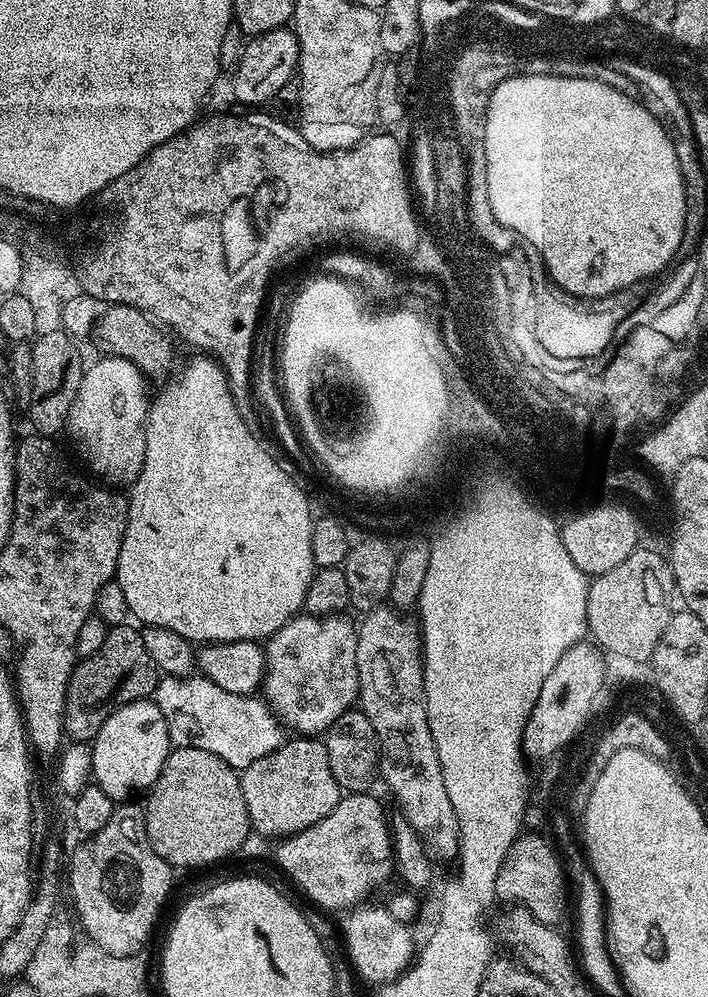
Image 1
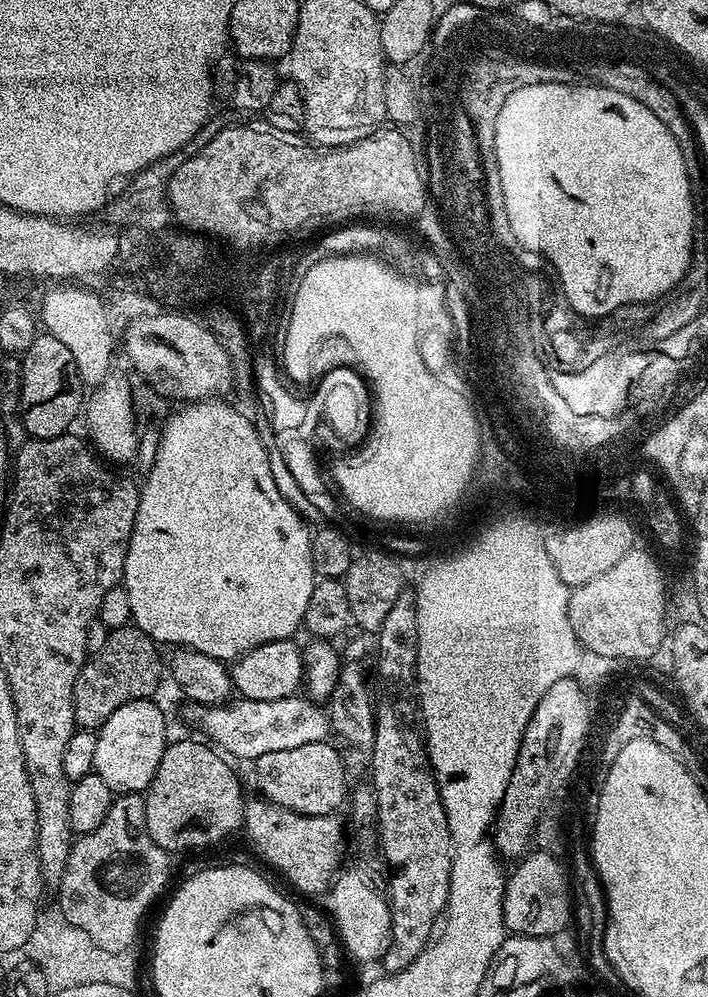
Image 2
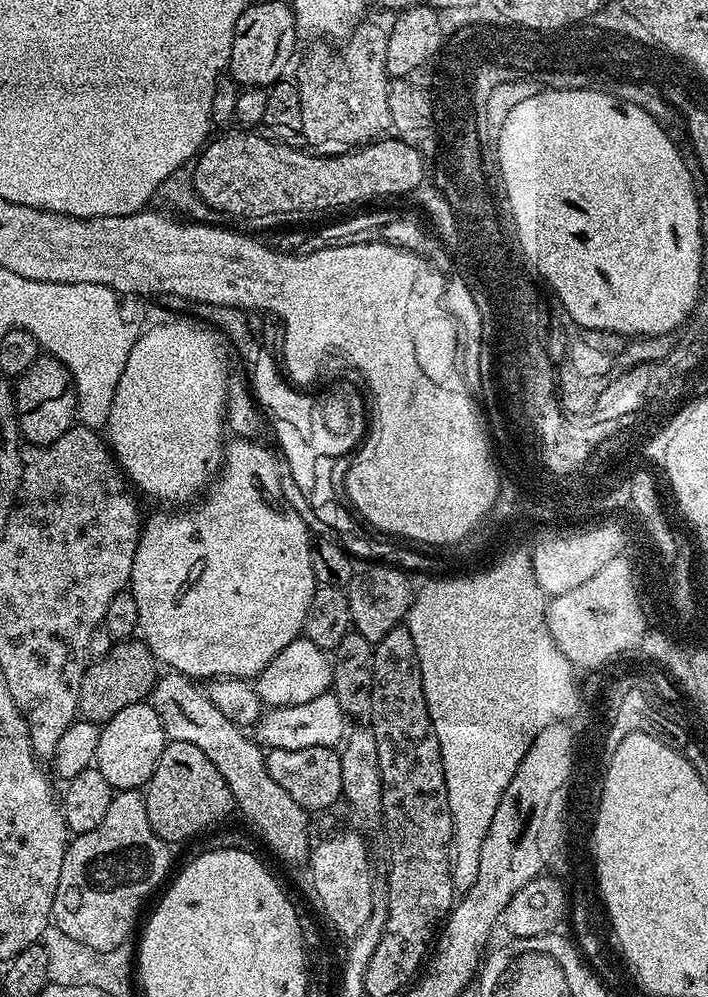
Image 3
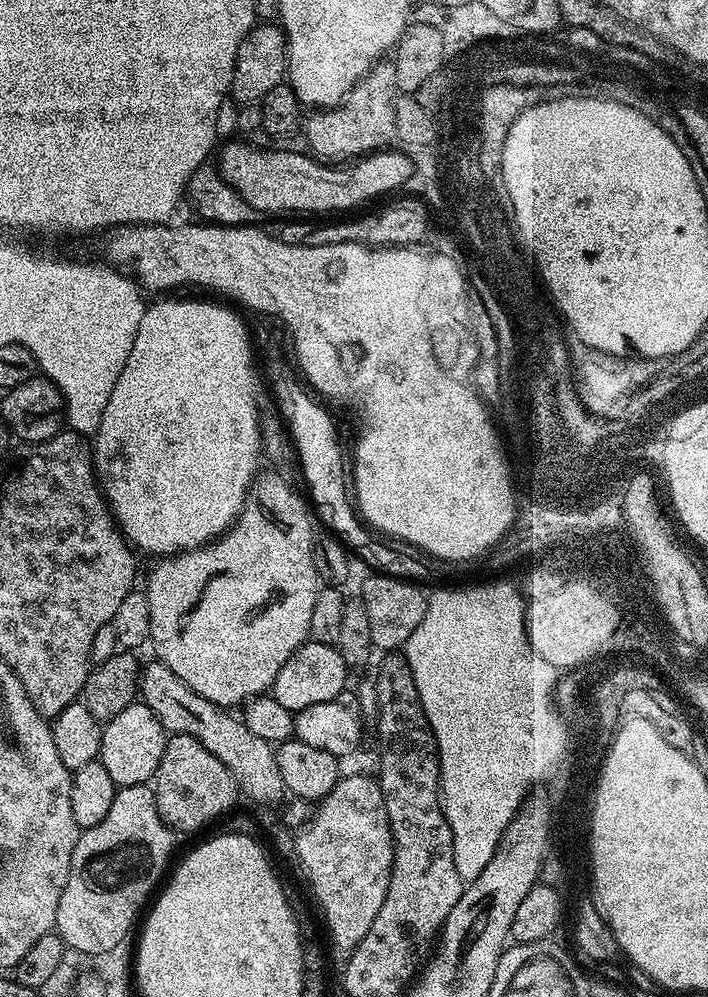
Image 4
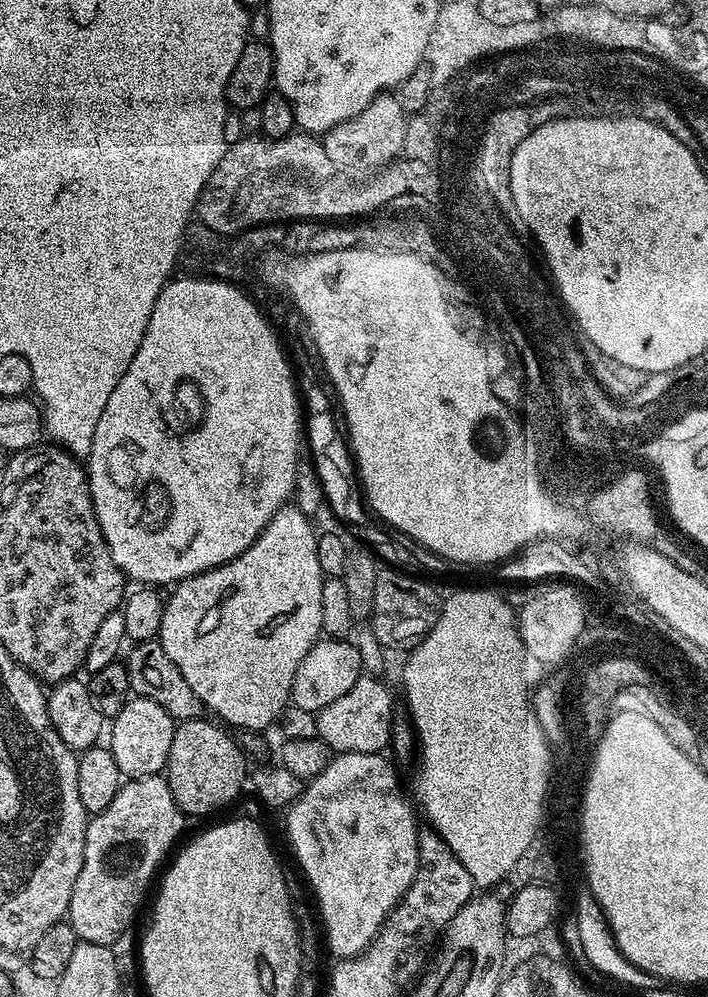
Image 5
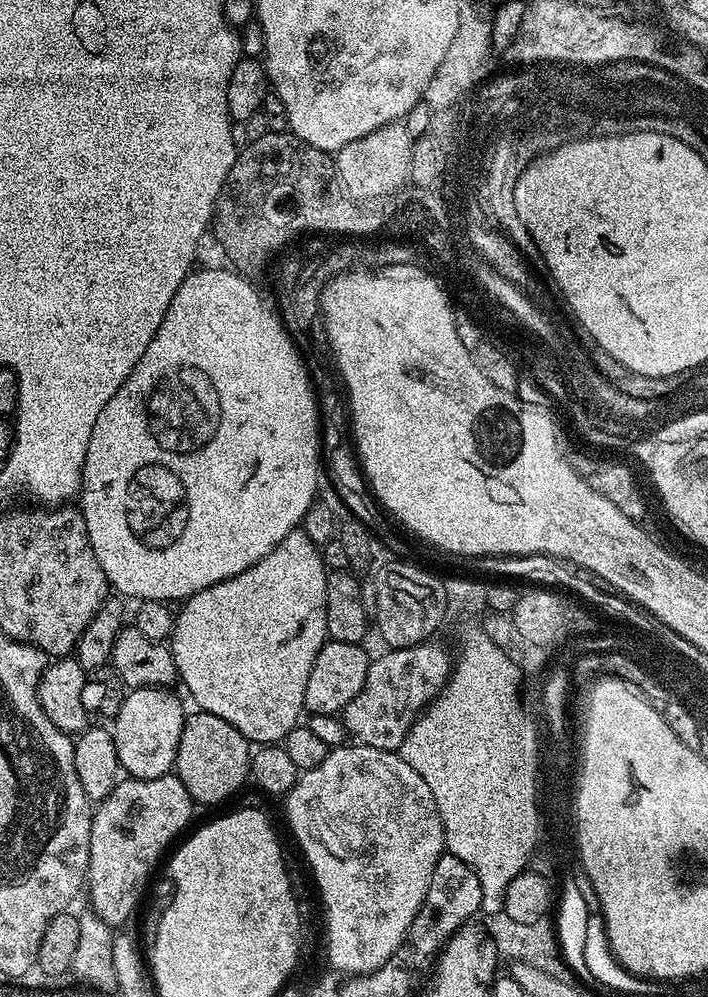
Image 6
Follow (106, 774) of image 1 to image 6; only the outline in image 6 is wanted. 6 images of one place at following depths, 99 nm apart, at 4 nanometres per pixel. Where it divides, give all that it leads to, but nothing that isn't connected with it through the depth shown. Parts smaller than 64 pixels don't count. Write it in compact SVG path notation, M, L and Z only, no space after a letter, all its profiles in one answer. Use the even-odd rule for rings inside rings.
M133 688L114 718L114 735L121 769L133 780L162 778L173 771L186 711L168 688Z

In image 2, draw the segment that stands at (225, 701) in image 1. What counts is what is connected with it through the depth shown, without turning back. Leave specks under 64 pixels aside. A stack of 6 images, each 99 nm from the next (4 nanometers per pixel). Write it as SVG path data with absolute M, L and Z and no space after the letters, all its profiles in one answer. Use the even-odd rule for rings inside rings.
M297 694L278 698L274 702L236 698L226 704L207 706L193 703L188 716L204 727L205 734L209 736L207 739L221 753L254 762L262 758L262 754L270 754L273 750L294 750L297 746L310 746L310 742L329 739L327 711L319 703L308 698L303 700L302 697Z

